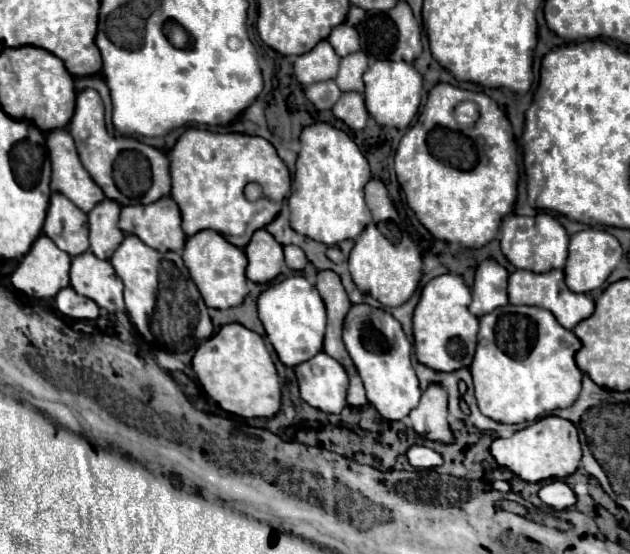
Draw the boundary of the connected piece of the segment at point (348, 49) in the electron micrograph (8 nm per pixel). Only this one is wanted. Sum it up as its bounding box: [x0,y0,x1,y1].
[328,22,360,56]

